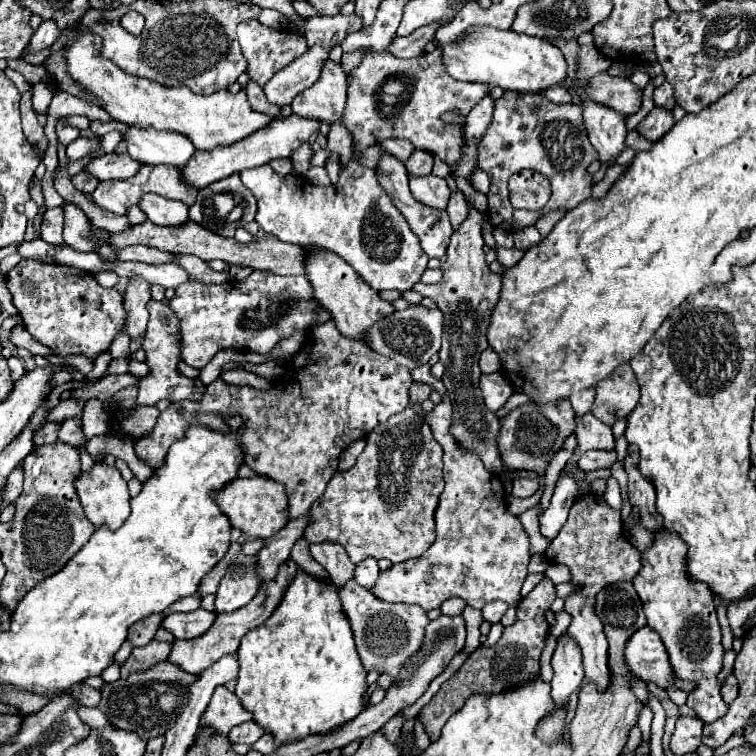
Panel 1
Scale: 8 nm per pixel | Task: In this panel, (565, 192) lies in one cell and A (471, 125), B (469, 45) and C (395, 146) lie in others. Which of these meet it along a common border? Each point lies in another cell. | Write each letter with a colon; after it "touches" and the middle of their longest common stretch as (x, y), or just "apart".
A: touches (489, 123)
B: touches (523, 94)
C: apart

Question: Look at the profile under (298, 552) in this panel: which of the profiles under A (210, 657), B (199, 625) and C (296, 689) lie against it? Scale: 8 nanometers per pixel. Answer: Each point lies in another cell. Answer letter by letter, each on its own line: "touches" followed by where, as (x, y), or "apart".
A: touches (294, 561)
B: apart
C: touches (312, 573)

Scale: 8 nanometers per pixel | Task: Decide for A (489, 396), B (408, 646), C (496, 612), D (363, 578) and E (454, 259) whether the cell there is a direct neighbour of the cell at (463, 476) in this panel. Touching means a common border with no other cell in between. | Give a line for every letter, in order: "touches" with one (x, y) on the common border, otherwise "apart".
A: apart
B: touches (398, 602)
C: touches (496, 600)
D: touches (375, 580)
E: touches (460, 446)

